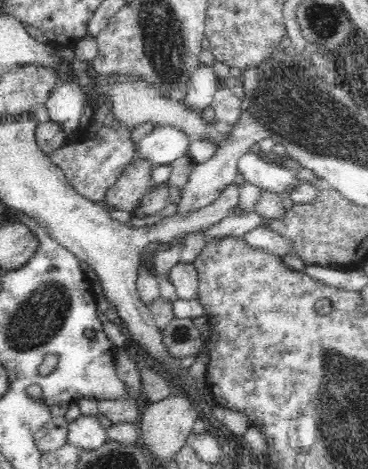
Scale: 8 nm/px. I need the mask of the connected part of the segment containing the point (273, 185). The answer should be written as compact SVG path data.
M251 150L239 157L237 165L238 173L245 177L245 181L265 191L291 193L291 188L301 183L296 177L295 167L271 163L270 158L261 157Z

